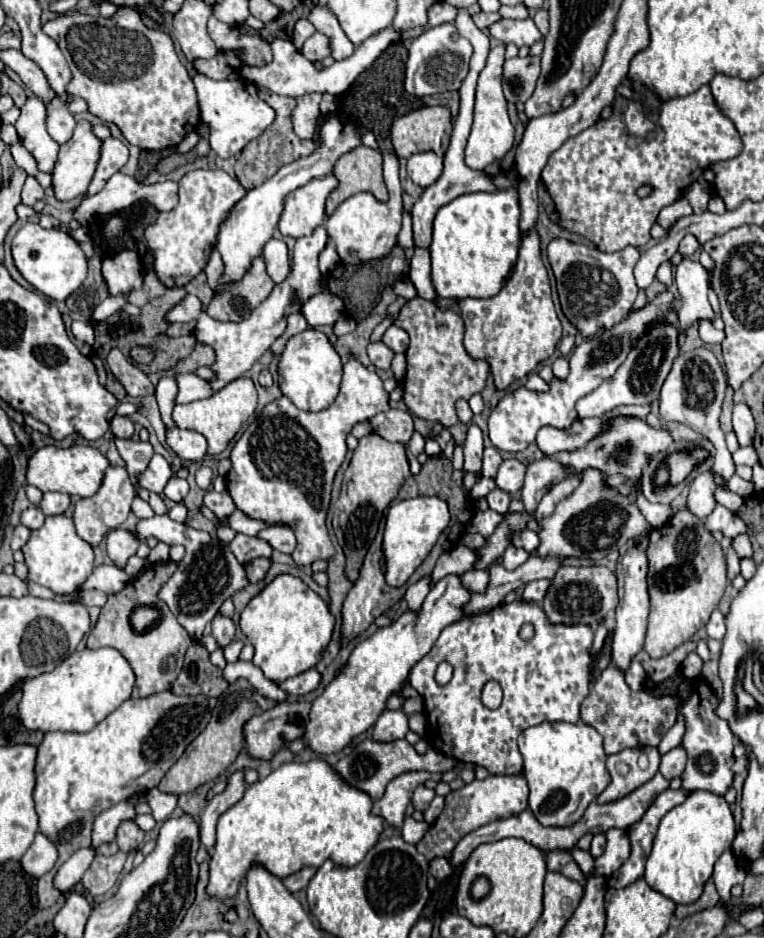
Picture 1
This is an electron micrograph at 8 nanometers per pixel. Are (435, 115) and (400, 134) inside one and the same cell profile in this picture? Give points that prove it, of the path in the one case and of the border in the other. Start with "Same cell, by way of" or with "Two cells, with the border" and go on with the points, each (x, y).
Same cell, by way of (409, 124)

